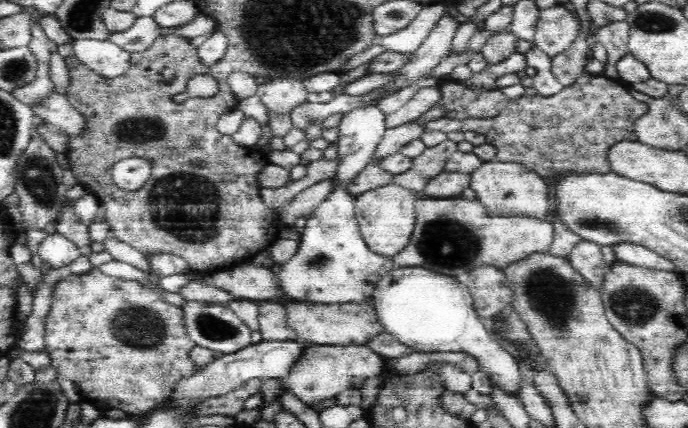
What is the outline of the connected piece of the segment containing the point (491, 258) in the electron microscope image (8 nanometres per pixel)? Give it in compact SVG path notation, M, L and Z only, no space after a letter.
M421 196L415 202L415 226L408 244L396 252L393 261L398 266L420 267L438 274L455 277L460 272L488 266L500 270L509 264L523 261L535 254L548 253L555 237L556 226L551 218L536 218L521 215L489 215L484 205L476 198L463 199L462 196L436 198Z

